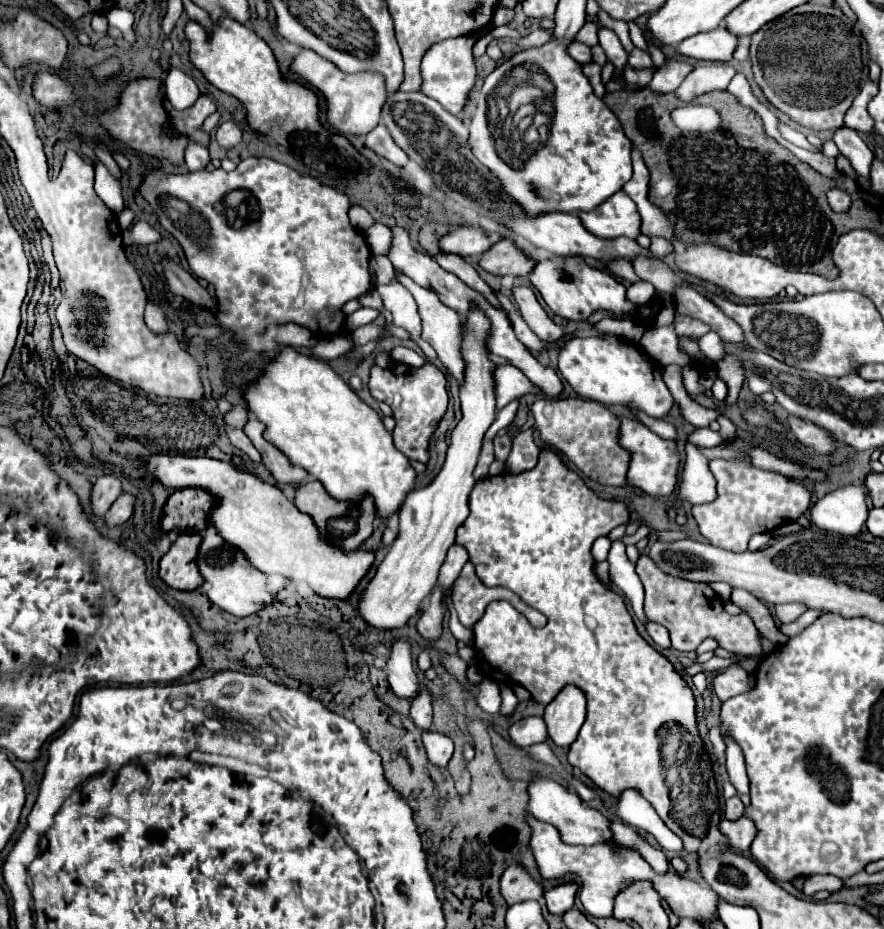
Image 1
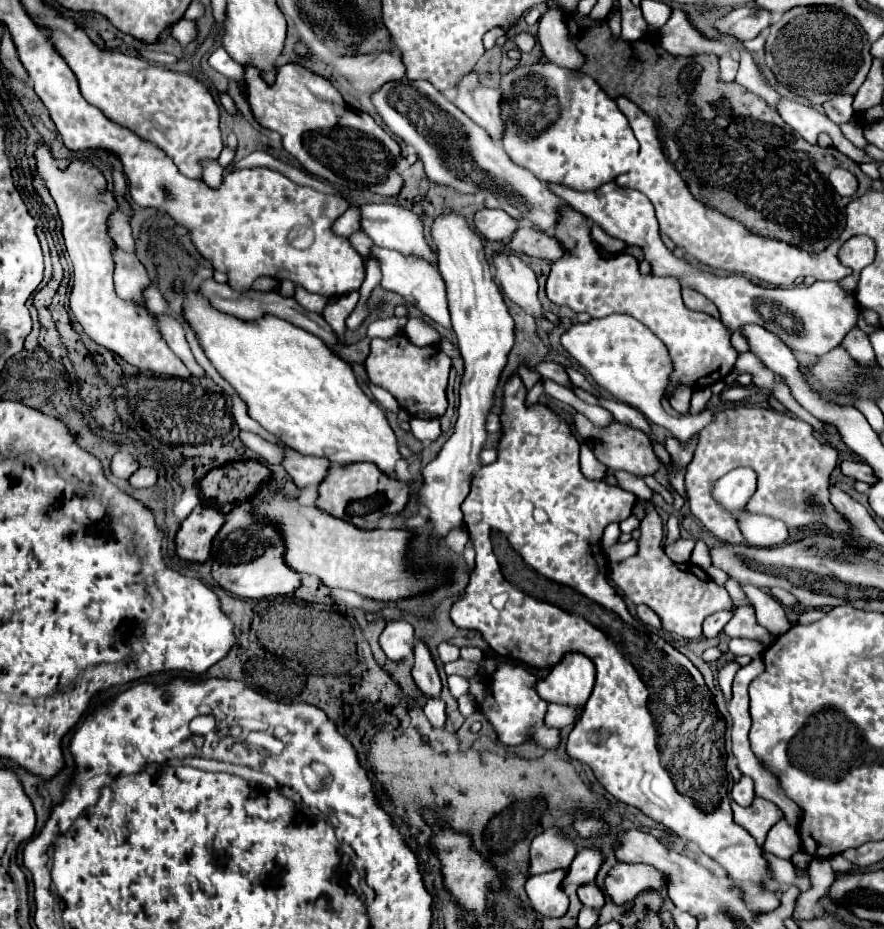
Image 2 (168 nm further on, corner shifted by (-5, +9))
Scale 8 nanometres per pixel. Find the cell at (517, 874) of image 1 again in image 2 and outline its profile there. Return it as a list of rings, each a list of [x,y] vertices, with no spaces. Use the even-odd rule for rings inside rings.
[[[547,830],[531,842],[529,850],[529,878],[535,874],[567,870],[573,862],[577,850],[573,842],[565,840],[557,830]]]

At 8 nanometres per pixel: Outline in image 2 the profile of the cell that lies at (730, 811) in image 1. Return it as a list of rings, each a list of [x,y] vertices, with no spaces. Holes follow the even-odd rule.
[[[743,776],[743,778],[733,786],[731,796],[733,796],[733,800],[735,800],[739,806],[751,806],[751,802],[753,802],[753,798],[755,798],[753,780]]]

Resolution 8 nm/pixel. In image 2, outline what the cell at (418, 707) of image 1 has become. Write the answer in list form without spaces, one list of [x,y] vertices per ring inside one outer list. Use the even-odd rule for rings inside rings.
[[[423,642],[415,644],[415,666],[413,666],[413,678],[417,688],[427,696],[427,698],[439,698],[441,696],[441,678],[437,674],[435,662],[425,648]]]

